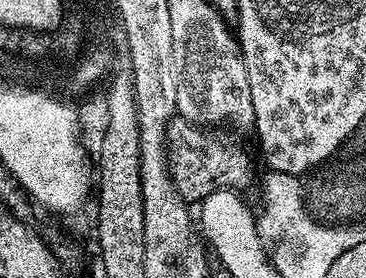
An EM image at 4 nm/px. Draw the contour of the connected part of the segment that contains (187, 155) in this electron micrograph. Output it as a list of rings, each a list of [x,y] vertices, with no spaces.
[[[181,117],[171,119],[166,127],[170,173],[178,188],[178,196],[187,204],[197,204],[217,191],[229,189],[243,192],[243,188],[254,179],[254,163],[249,153],[228,136],[217,135],[214,131],[217,130],[190,123]]]

